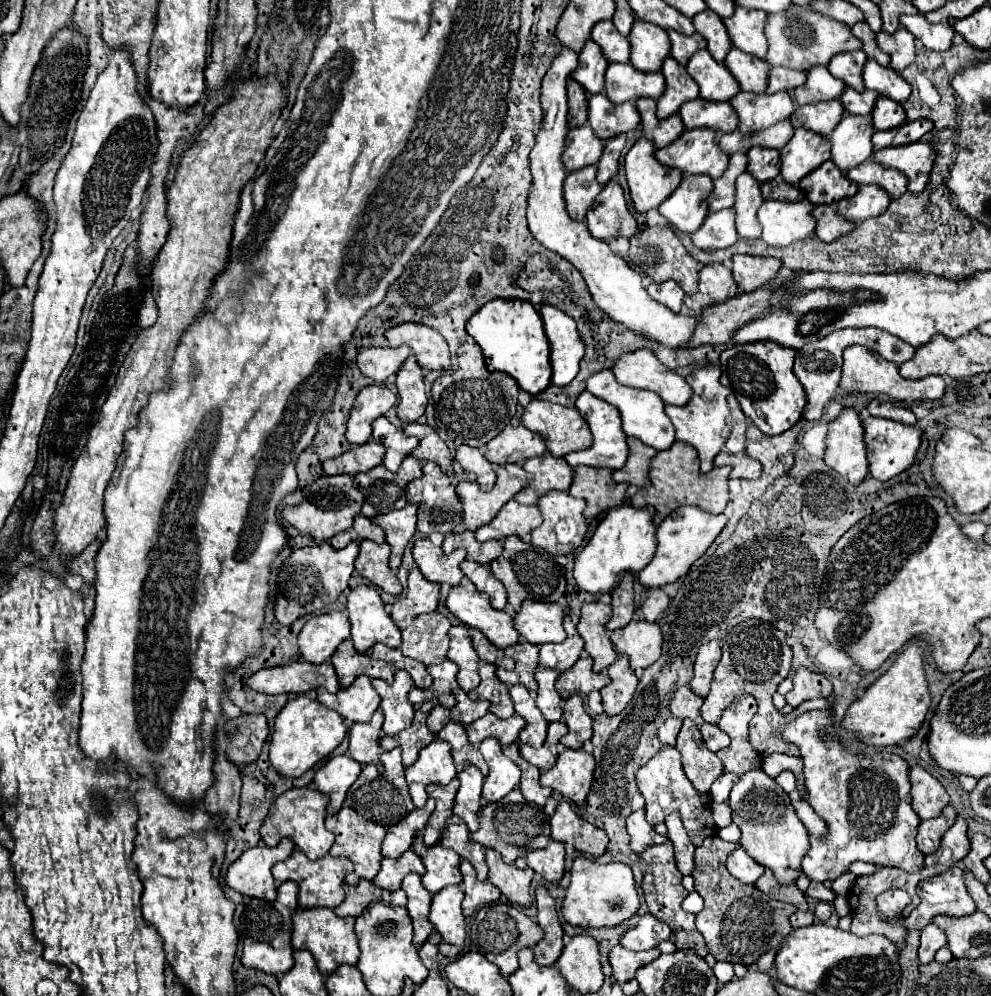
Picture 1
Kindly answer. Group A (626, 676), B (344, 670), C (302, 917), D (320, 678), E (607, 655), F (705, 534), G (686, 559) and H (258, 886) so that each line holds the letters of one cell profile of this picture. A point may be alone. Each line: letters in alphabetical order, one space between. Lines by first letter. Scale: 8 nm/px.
A
B
C
D
E
F G
H

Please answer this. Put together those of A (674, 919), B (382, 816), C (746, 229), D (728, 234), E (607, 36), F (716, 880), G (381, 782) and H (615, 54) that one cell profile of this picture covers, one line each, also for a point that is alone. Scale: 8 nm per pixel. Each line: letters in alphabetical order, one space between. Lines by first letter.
A
B G
C
D
E H
F

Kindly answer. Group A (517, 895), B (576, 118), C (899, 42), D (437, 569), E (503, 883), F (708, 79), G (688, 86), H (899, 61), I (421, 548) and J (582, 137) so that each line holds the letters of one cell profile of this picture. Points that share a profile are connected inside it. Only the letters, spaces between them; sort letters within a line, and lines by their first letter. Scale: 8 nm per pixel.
A E
B
C H
D I
F
G
J

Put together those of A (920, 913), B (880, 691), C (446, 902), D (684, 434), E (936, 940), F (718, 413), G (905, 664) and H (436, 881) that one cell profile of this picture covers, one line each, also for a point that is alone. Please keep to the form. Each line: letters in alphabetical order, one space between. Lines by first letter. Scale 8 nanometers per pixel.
A
B G
C
D F
E
H

